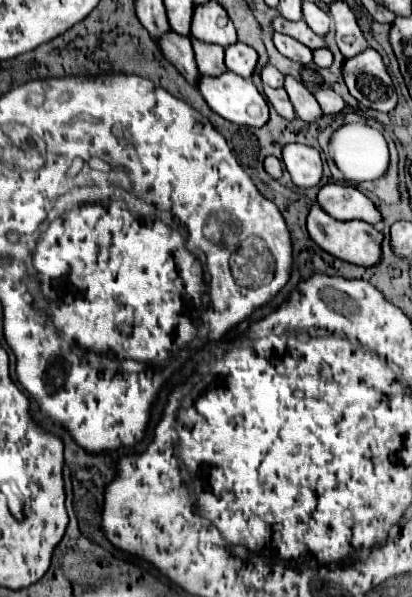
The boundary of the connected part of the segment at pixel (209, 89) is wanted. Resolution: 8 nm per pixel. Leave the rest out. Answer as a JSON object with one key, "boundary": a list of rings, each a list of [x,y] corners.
{"boundary":[[[225,72],[225,74],[217,76],[217,78],[203,76],[199,80],[199,90],[201,90],[203,98],[207,100],[207,104],[211,106],[211,110],[215,110],[219,116],[223,116],[225,120],[229,120],[229,122],[233,122],[237,126],[261,128],[269,120],[269,104],[259,94],[255,84],[251,80],[245,80],[245,78],[237,76],[237,74],[233,74],[233,72]]]}

